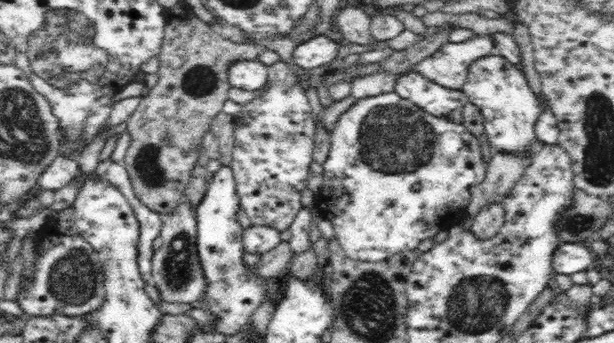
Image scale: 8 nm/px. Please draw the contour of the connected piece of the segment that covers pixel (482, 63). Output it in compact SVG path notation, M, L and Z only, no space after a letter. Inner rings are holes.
M499 55L483 56L469 66L466 83L462 90L469 102L475 104L484 117L484 133L498 152L524 154L531 157L543 142L535 135L535 122L541 114L539 98L529 87L520 68L513 66L506 58Z

